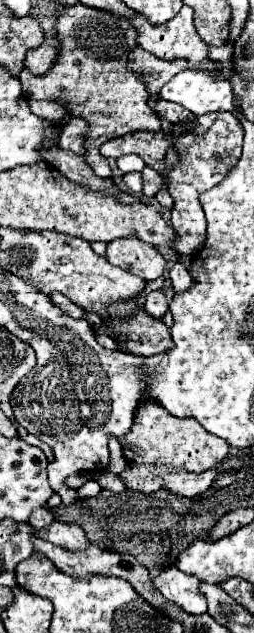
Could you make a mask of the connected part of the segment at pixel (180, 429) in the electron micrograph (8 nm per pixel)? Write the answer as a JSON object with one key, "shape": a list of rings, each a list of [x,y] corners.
{"shape":[[[149,400],[139,402],[133,428],[125,438],[121,438],[121,446],[129,464],[185,468],[189,472],[205,472],[217,466],[217,462],[221,462],[221,458],[231,450],[225,440],[209,434],[201,424],[193,422],[193,418],[177,420],[163,406]]]}

